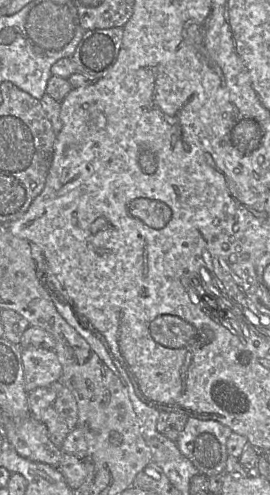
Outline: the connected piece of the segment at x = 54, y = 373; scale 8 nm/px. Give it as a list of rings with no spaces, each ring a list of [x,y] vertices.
[[[27,347],[21,356],[27,393],[60,381],[62,366],[54,350]]]

